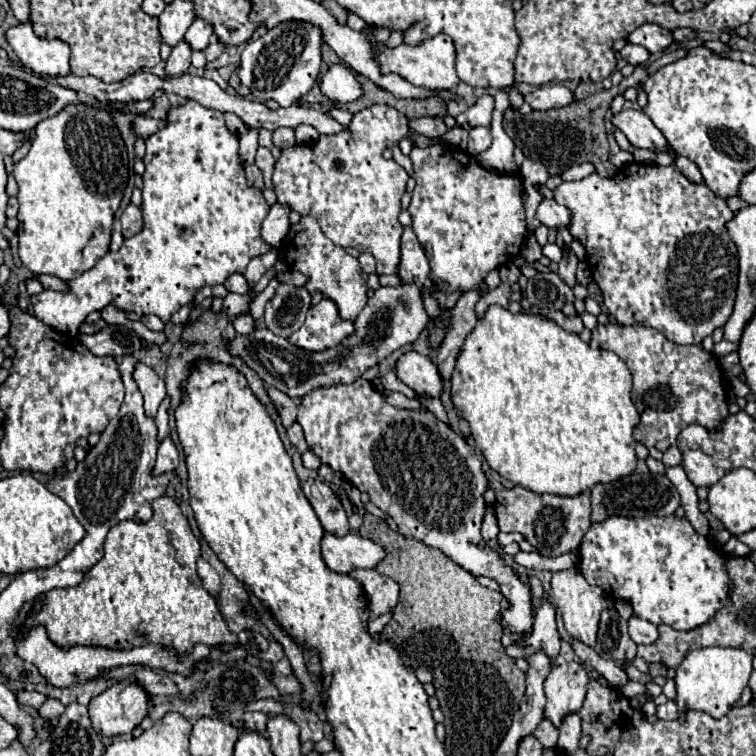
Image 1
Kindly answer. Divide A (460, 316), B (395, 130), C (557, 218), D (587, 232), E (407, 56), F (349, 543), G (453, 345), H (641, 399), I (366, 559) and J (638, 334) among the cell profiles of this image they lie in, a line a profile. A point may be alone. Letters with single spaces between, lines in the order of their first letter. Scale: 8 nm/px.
A G
B
C
D
E
F I
H J

